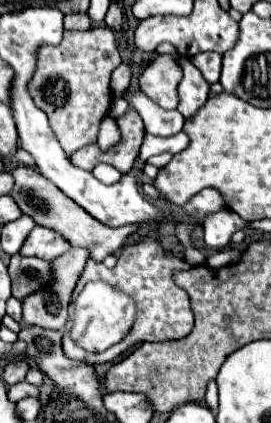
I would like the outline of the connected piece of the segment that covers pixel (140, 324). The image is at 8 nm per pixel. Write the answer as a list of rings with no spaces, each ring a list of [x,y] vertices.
[[[147,237],[145,241],[141,241],[137,245],[125,247],[119,261],[117,261],[117,265],[113,269],[107,269],[103,263],[95,263],[93,259],[89,259],[72,293],[72,300],[75,300],[90,279],[103,279],[103,281],[111,283],[117,291],[129,295],[135,301],[137,317],[135,317],[133,327],[129,329],[129,333],[119,343],[105,349],[103,353],[85,351],[83,347],[79,347],[77,343],[71,341],[69,329],[65,329],[63,331],[63,353],[73,361],[83,361],[83,363],[89,363],[89,365],[97,365],[97,363],[113,361],[115,357],[119,357],[125,349],[133,347],[135,343],[167,341],[167,339],[175,339],[175,337],[181,339],[183,335],[187,335],[191,331],[191,327],[193,327],[193,311],[191,311],[189,295],[181,287],[177,287],[173,283],[173,279],[171,279],[175,269],[191,269],[191,265],[185,263],[177,255],[165,253],[163,247],[155,241],[155,237]]]

